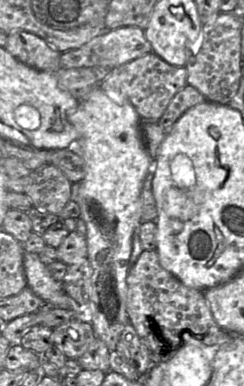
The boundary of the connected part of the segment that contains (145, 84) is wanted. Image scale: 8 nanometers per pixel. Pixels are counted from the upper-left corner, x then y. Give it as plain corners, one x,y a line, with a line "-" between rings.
150,52
109,71
100,88
115,102
129,102
142,121
158,122
176,93
187,85
186,66
176,67

